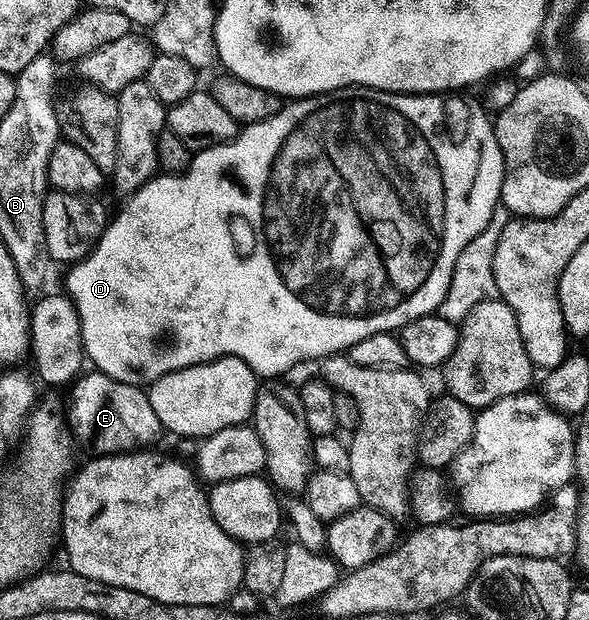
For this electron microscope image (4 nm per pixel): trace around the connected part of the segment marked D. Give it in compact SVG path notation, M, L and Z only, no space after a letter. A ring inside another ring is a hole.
M354 87L351 89L336 89L330 93L317 93L313 97L293 99L282 104L280 111L271 115L271 119L263 119L254 125L244 126L238 132L234 141L194 152L185 172L154 175L146 185L139 187L134 193L128 194L124 198L125 206L114 217L112 214L111 220L106 224L97 244L84 257L68 266L69 274L65 277L63 289L73 301L75 311L79 315L81 338L83 339L88 364L96 372L107 375L119 383L144 386L146 383L158 381L165 373L179 371L183 367L201 365L204 361L214 361L216 357L238 357L243 359L243 363L251 366L258 378L277 379L285 375L285 372L292 365L297 365L300 361L309 361L312 357L320 359L344 354L352 345L359 343L359 339L367 339L367 335L393 333L415 319L436 314L447 295L447 287L451 283L451 275L455 267L455 259L459 259L459 251L463 251L463 247L467 247L467 243L471 243L471 239L475 239L475 235L479 235L479 231L483 231L483 227L487 227L491 215L499 207L501 184L505 174L505 160L499 151L499 143L493 130L494 122L491 117L488 117L490 114L488 112L485 112L486 114L465 113L465 101L461 97L464 96L442 95L440 93L378 93L375 89Z

